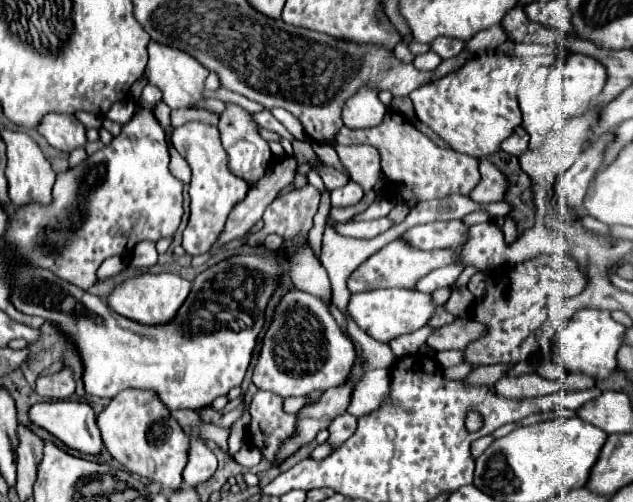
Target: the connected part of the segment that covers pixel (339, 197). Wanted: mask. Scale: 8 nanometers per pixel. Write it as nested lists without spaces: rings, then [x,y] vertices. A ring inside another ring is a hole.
[[[348,182],[346,186],[332,190],[332,206],[352,206],[360,202],[362,196],[364,196],[362,188],[356,182]]]

